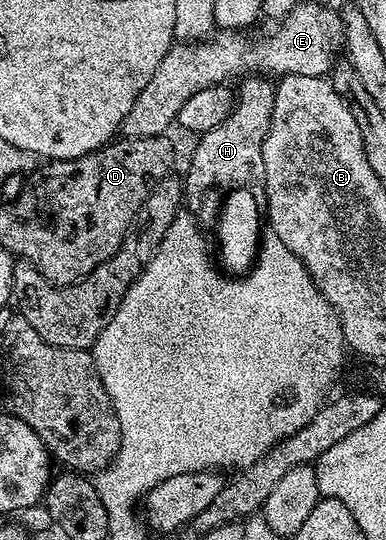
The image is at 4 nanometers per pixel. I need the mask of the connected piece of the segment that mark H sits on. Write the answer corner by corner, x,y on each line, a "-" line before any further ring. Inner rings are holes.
246,76
237,83
234,110
216,128
197,139
183,183
183,205
201,225
213,225
224,195
241,184
265,181
263,148
272,124
275,83
266,76

